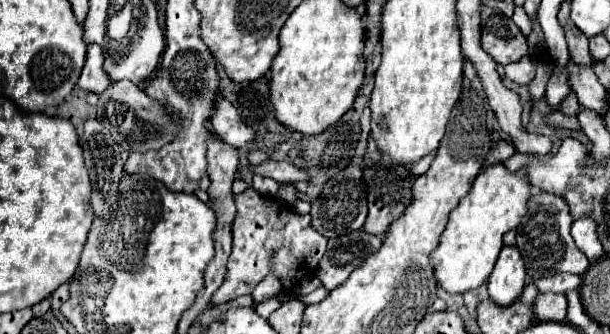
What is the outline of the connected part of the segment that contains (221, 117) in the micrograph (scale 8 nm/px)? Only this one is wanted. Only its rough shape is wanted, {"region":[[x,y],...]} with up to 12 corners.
{"region":[[216,103],[212,127],[232,147],[254,143],[234,105]]}

